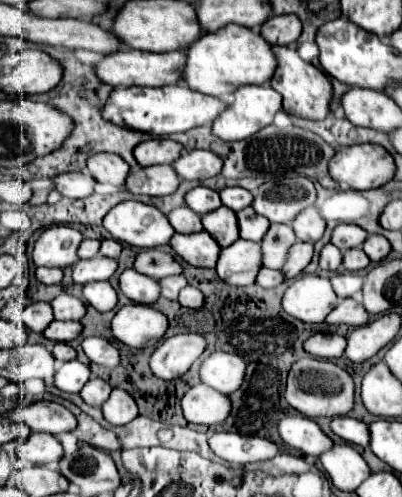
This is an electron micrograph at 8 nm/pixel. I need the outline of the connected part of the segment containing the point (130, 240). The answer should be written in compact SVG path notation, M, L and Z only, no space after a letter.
M132 199L112 207L102 225L114 239L134 247L160 247L176 233L162 211Z

